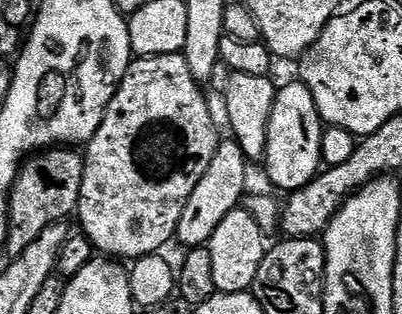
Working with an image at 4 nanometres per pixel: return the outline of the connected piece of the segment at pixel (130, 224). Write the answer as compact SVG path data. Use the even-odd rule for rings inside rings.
M161 54L160 56L144 56L132 59L131 65L127 67L125 78L119 84L119 88L113 94L109 106L105 110L105 118L101 118L101 126L97 126L97 134L87 141L83 157L83 177L81 178L81 194L79 195L79 206L77 217L82 235L89 238L92 249L96 253L107 258L122 258L127 262L134 262L140 256L154 256L164 251L167 243L175 240L177 222L181 222L181 210L185 210L185 202L189 202L189 194L201 182L205 170L209 170L209 162L213 162L213 154L217 154L217 146L221 143L221 135L215 129L215 120L211 117L211 108L203 97L200 81L193 78L189 70L189 62L182 54Z

